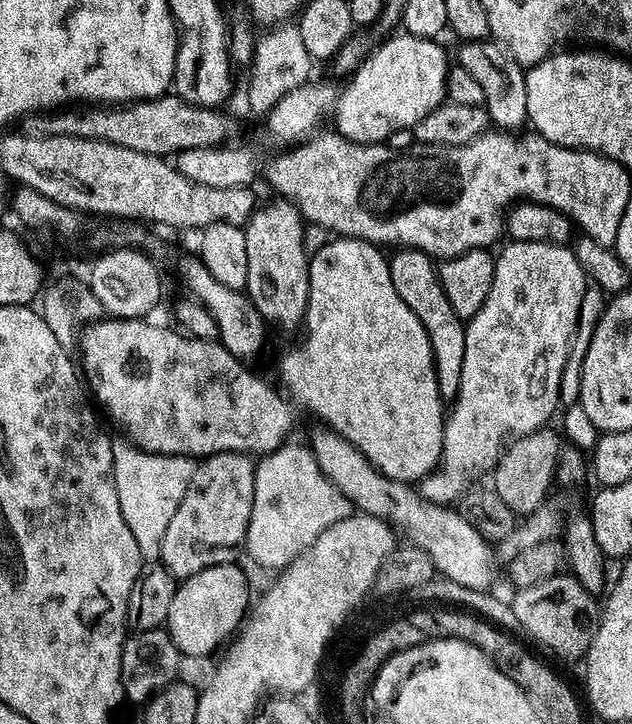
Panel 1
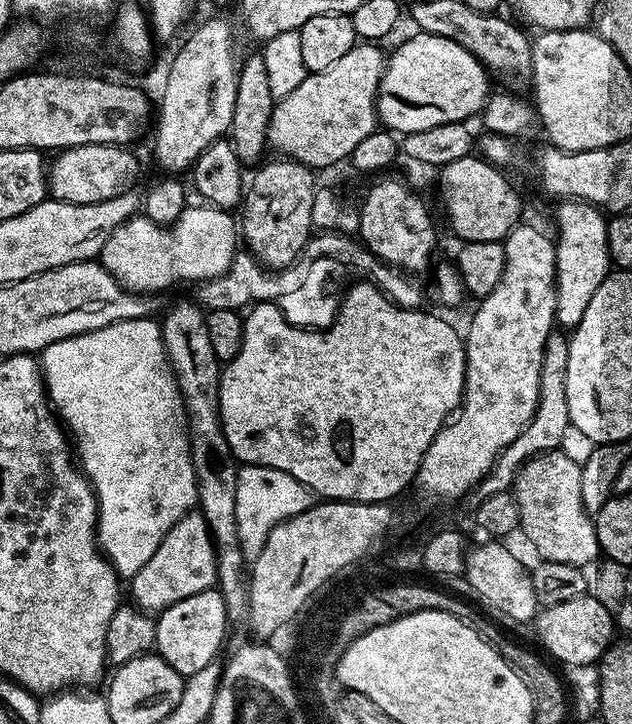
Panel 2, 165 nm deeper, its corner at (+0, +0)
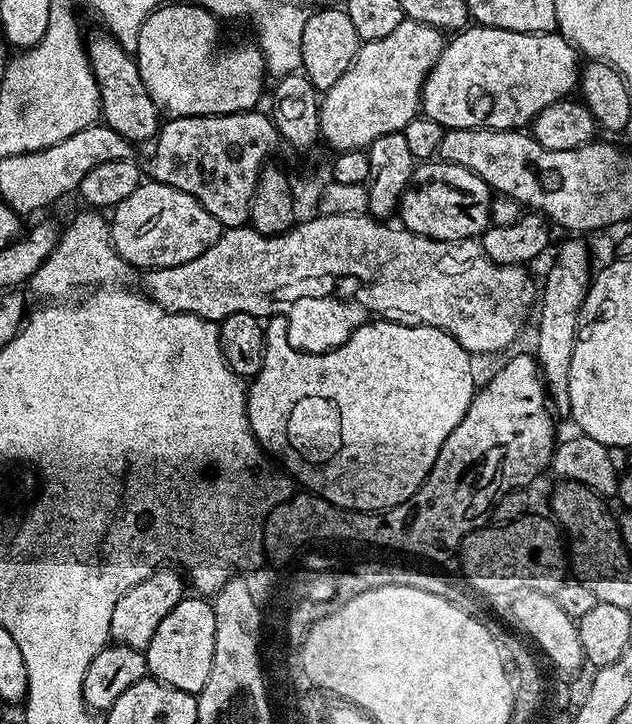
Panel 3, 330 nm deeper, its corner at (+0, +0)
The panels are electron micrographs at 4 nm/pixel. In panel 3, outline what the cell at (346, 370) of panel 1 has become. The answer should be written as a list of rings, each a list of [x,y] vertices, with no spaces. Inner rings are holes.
[[[273,316],[267,321],[264,337],[266,338],[266,358],[262,362],[262,370],[251,377],[248,390],[248,428],[256,436],[261,448],[273,461],[282,465],[283,471],[291,476],[297,485],[305,484],[311,495],[341,510],[352,514],[365,512],[383,512],[386,508],[396,508],[415,494],[430,474],[438,454],[442,450],[442,442],[450,438],[454,426],[466,418],[466,410],[470,410],[470,402],[478,391],[478,380],[472,373],[473,353],[467,352],[458,341],[446,330],[438,330],[434,326],[415,322],[397,322],[392,318],[372,318],[369,324],[353,327],[349,340],[344,345],[331,349],[326,353],[306,353],[292,349],[287,341],[287,322],[282,316]]]

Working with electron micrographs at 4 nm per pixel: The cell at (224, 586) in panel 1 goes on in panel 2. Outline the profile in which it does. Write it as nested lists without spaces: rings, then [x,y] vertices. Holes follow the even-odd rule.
[[[207,588],[202,590],[202,594],[194,594],[194,598],[182,598],[182,602],[159,613],[155,621],[155,651],[186,678],[190,674],[198,674],[198,670],[210,666],[217,659],[216,655],[224,644],[224,635],[228,632],[230,617],[220,591]]]

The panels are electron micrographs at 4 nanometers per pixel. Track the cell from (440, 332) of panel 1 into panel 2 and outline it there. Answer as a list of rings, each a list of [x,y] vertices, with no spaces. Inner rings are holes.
[[[388,176],[380,180],[364,196],[364,204],[359,205],[360,209],[360,230],[358,239],[369,252],[385,264],[400,269],[405,274],[416,274],[412,272],[424,272],[433,267],[432,255],[436,252],[436,224],[424,205],[424,200],[404,180],[395,180]]]

